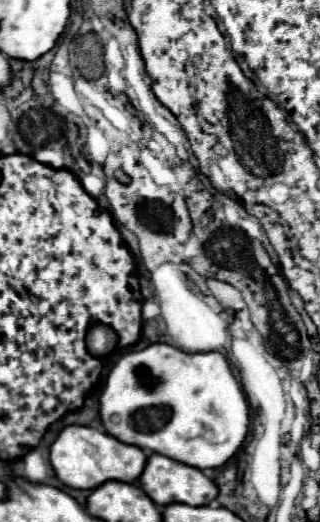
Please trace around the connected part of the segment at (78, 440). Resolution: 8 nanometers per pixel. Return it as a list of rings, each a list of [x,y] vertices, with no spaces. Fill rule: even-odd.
[[[68,426],[60,432],[56,442],[50,448],[50,462],[56,470],[56,476],[70,488],[92,490],[108,480],[136,482],[146,464],[146,454],[142,448],[122,444],[114,436],[102,434],[88,426]]]

